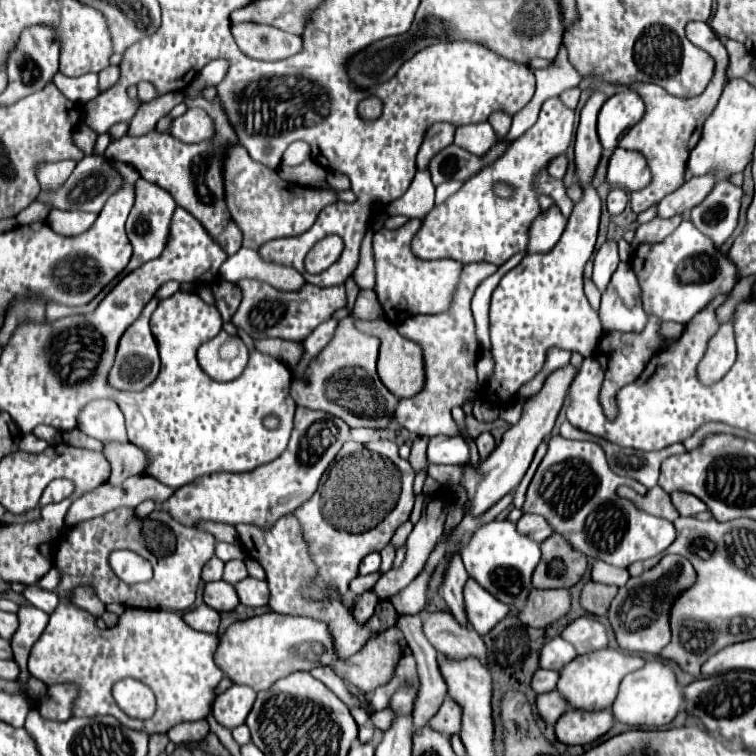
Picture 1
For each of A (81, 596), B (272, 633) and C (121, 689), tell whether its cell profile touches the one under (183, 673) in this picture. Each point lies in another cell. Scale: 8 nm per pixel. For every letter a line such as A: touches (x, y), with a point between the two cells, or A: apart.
A: touches (82, 608)
B: touches (214, 659)
C: touches (123, 710)

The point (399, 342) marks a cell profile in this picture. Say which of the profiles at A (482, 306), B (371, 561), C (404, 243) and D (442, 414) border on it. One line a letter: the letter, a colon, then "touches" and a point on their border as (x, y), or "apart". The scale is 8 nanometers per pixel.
A: apart
B: apart
C: touches (389, 322)
D: touches (422, 360)

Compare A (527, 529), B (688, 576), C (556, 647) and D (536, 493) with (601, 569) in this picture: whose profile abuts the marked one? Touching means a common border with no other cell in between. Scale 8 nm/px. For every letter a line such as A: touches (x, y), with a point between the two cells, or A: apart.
A: apart
B: touches (624, 583)
C: apart
D: touches (611, 564)

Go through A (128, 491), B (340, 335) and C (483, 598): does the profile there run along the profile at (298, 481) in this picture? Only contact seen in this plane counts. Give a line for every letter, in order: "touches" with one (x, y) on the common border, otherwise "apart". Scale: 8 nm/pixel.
A: touches (167, 498)
B: touches (325, 412)
C: apart

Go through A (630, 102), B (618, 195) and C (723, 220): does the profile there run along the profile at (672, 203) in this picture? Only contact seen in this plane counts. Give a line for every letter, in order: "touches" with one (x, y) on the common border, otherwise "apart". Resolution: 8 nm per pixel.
A: apart
B: apart
C: touches (702, 200)

